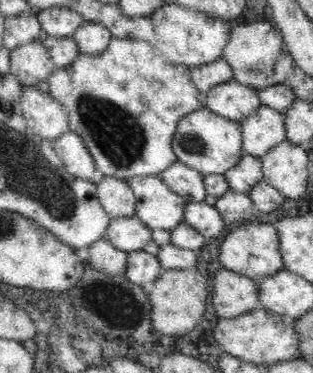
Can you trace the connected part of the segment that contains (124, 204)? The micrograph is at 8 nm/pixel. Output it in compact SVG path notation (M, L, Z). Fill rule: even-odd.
M103 176L96 183L96 192L101 207L111 220L137 215L136 196L126 180Z

